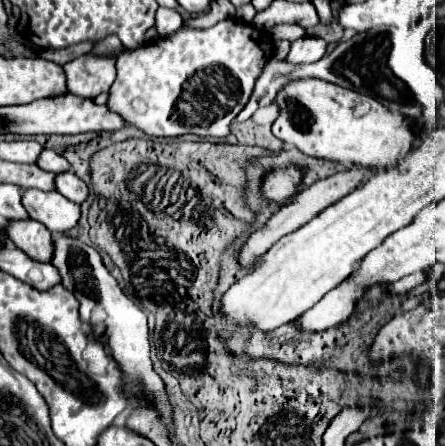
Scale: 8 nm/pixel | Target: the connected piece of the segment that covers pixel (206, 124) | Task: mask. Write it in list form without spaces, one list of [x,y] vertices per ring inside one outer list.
[[[236,18],[222,20],[212,28],[180,28],[176,34],[158,38],[136,50],[116,56],[116,80],[108,90],[106,106],[122,116],[122,120],[148,136],[212,136],[226,138],[230,122],[246,106],[254,80],[262,72],[262,64],[272,56],[272,42],[266,32],[256,32],[250,24]]]

